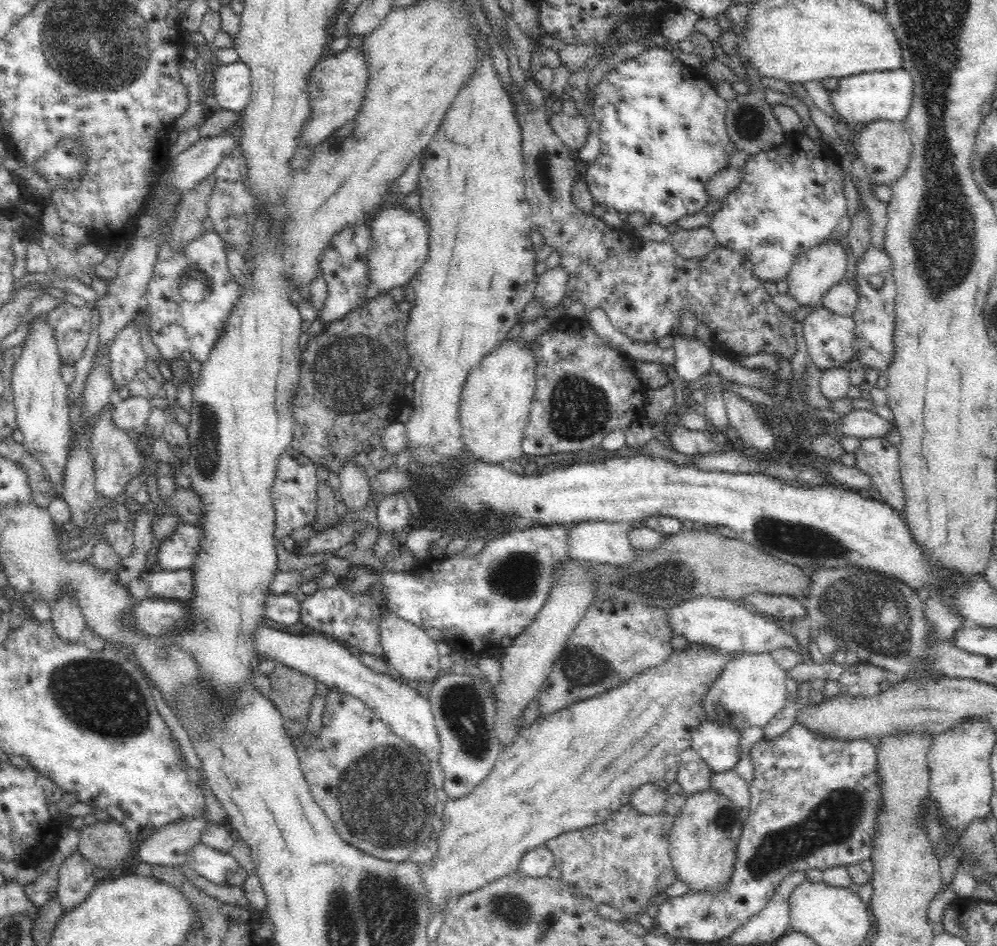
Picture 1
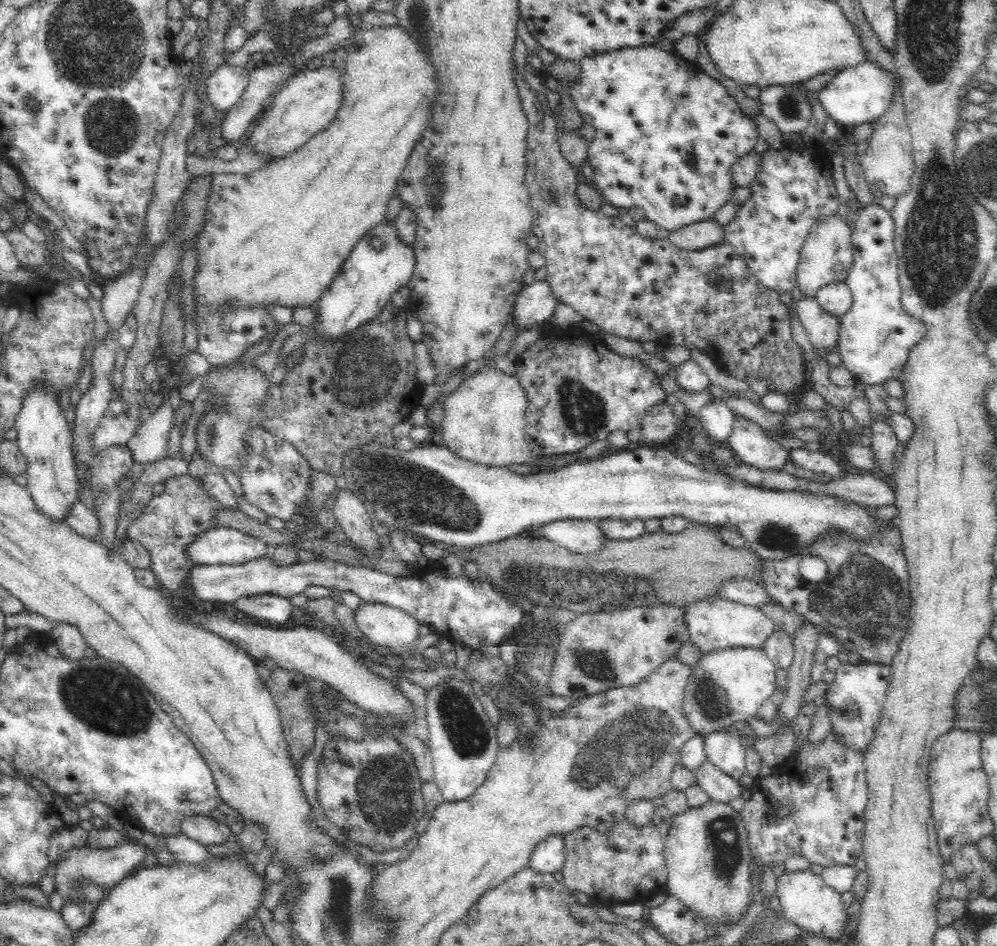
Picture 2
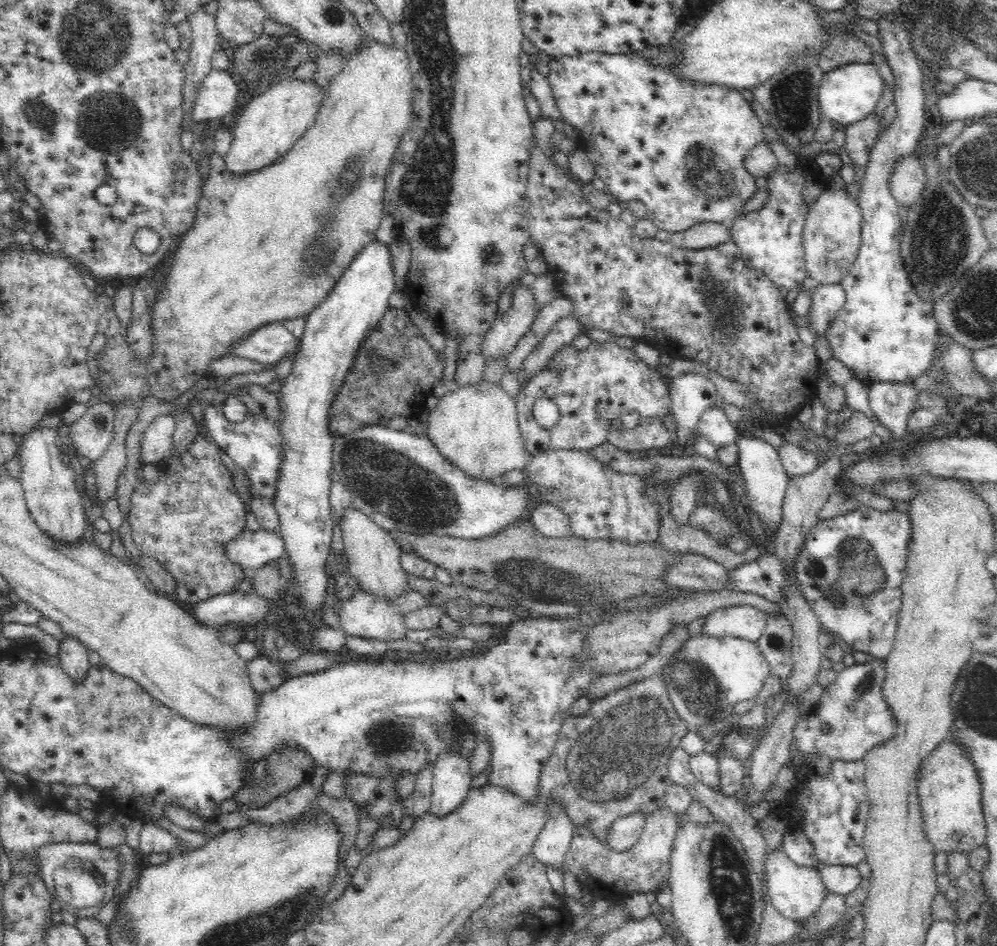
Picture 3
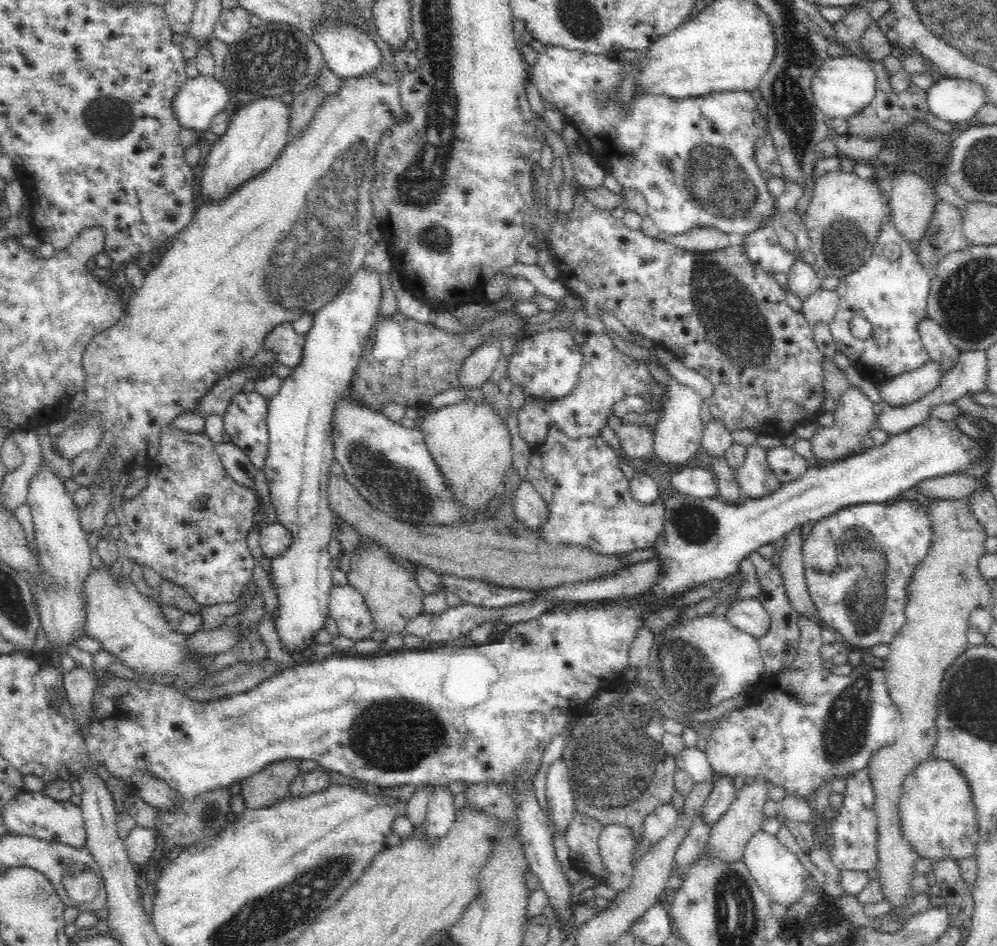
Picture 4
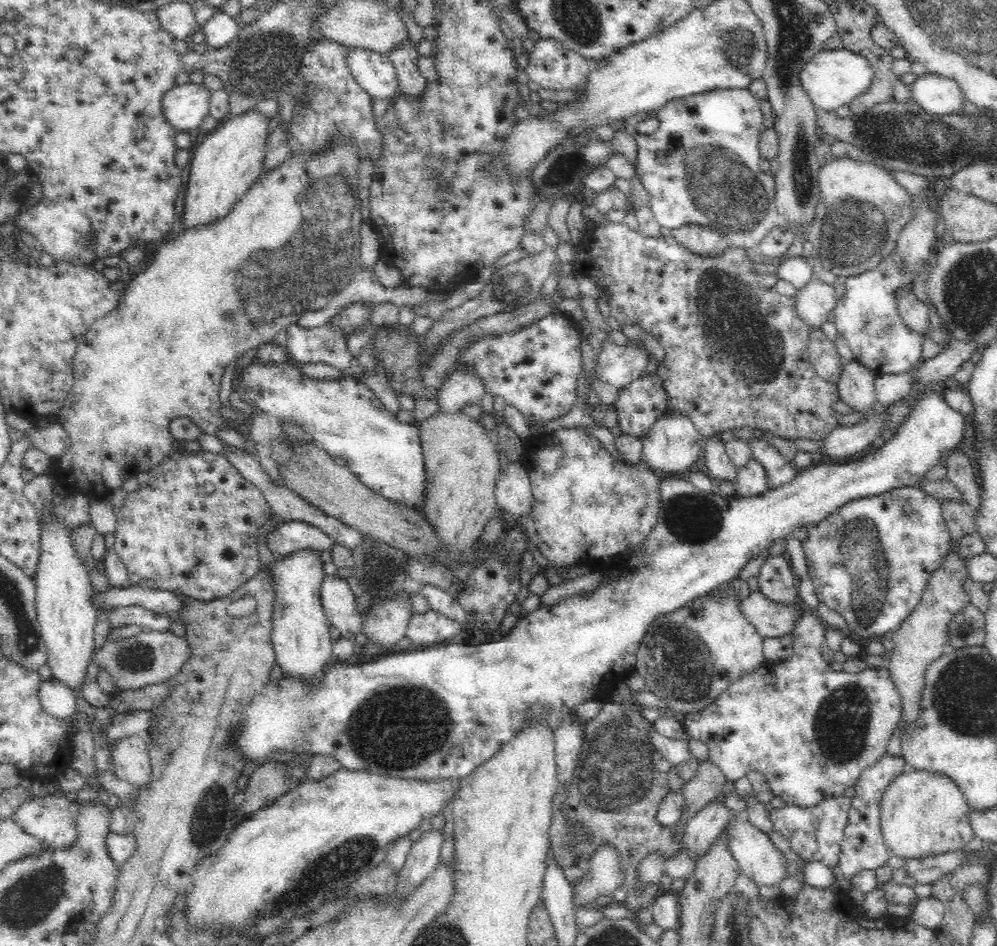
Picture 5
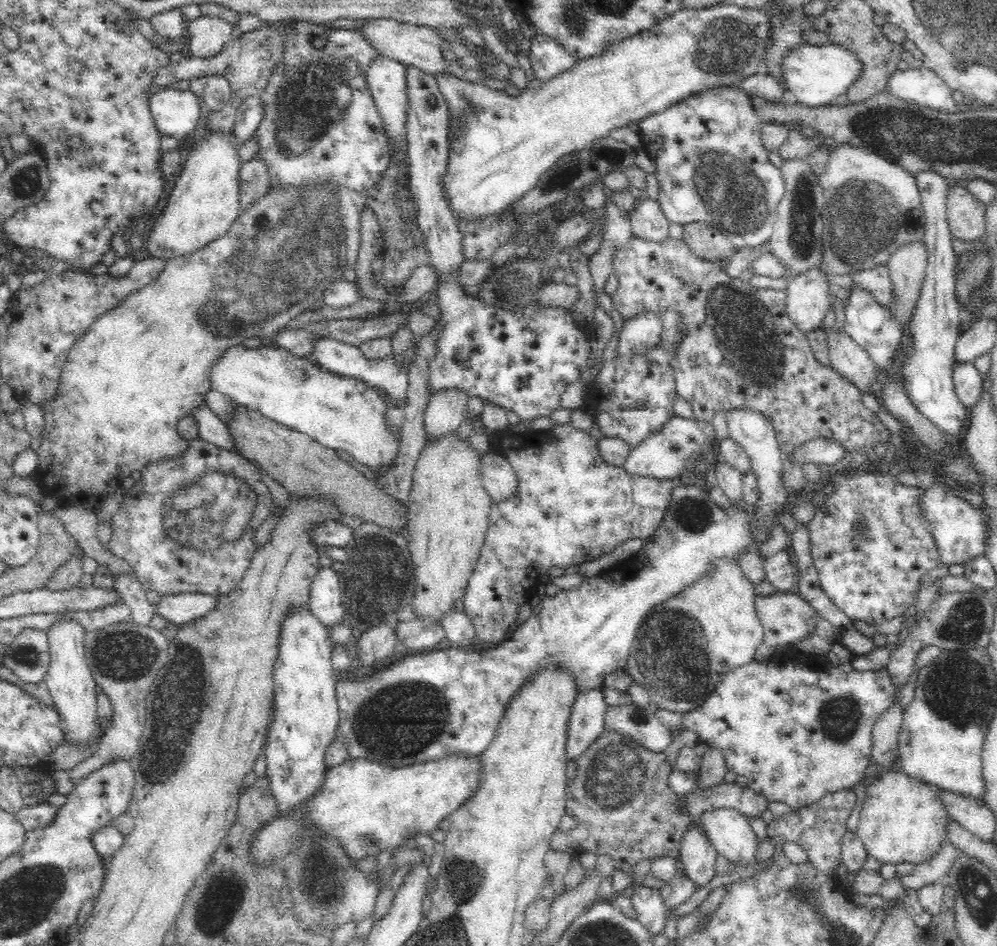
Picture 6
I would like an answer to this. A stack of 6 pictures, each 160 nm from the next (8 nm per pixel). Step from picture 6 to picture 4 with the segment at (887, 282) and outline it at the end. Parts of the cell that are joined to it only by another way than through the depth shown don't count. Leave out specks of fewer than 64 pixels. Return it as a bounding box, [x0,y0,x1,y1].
[918,318,962,376]

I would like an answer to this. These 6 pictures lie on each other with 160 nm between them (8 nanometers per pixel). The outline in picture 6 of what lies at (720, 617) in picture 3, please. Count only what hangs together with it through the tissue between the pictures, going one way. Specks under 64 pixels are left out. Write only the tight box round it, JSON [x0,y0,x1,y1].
[754,592,817,660]

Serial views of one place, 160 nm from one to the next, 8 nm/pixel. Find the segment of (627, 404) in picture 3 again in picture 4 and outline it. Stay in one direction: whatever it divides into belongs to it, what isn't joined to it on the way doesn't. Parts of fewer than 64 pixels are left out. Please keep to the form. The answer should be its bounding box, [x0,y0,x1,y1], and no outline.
[517,334,667,446]

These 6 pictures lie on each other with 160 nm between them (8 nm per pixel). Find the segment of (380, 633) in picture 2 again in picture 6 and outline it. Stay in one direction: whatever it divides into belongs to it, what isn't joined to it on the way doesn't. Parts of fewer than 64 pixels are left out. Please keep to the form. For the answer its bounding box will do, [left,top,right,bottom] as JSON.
[308,567,345,628]

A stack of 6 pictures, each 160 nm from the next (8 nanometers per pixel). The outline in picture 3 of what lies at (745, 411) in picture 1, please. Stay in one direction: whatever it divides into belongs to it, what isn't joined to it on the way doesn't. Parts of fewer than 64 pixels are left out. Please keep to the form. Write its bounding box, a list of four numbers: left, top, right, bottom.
[735,435,790,530]

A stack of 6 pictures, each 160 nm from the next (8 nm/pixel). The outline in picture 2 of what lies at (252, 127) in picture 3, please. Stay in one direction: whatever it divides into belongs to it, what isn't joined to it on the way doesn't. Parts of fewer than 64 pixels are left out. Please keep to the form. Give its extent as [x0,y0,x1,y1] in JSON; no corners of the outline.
[242,65,344,159]

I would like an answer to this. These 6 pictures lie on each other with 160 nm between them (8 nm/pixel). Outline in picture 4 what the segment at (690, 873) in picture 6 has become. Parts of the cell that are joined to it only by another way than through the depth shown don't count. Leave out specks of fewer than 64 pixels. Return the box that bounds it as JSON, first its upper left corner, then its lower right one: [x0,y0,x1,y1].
[701,773,738,825]

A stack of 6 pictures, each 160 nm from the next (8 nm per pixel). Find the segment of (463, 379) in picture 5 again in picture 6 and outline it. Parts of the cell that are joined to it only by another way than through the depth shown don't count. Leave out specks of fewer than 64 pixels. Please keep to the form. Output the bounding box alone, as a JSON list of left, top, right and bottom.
[424,388,470,440]

